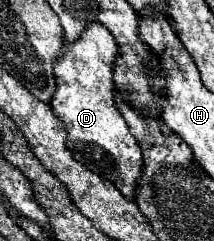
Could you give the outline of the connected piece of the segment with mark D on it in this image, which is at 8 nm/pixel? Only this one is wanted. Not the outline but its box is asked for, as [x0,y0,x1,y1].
[50,22,142,200]

